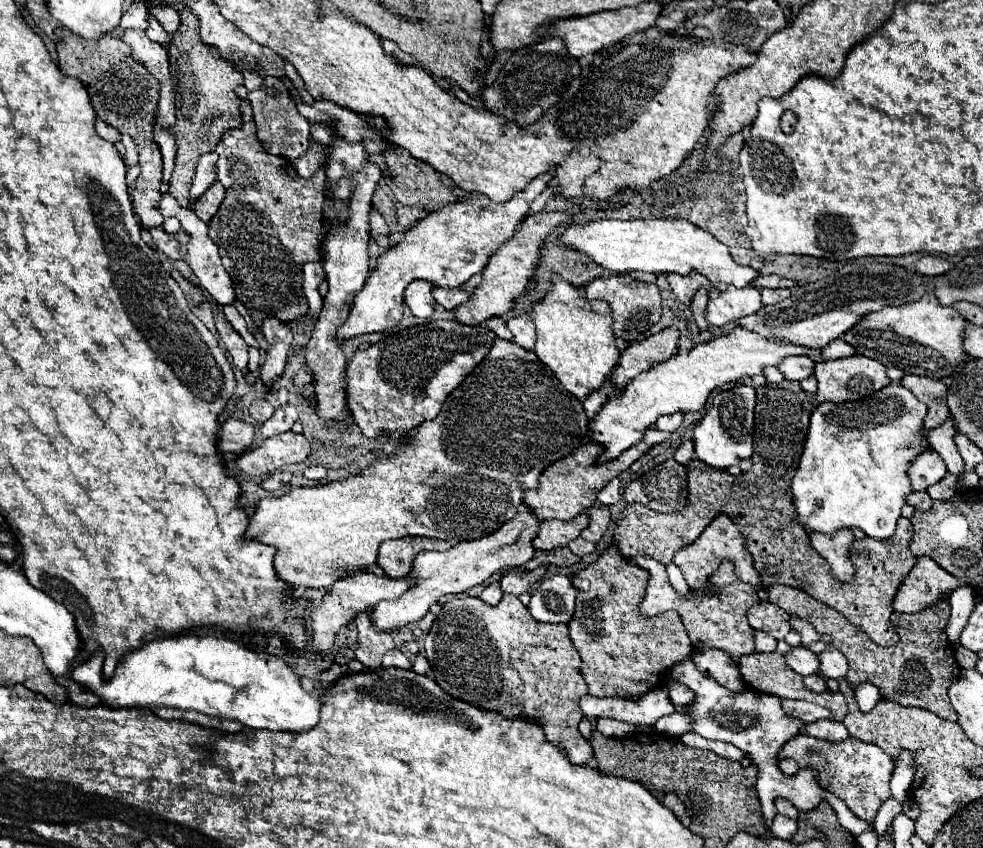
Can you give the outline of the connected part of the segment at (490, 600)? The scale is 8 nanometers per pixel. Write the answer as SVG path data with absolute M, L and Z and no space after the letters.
M492 581L492 583L480 593L480 599L486 601L488 605L500 603L500 599L502 599L502 593L500 593L500 581Z

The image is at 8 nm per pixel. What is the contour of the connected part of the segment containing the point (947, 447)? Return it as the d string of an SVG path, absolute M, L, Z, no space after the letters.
M948 419L948 421L944 421L944 425L938 425L936 429L928 431L928 441L944 459L948 471L958 477L964 469L964 461L962 461L958 447L954 443L954 435L956 435L954 423L952 423L952 419Z

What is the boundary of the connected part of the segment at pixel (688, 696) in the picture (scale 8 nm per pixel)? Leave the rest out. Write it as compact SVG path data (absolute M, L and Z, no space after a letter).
M670 683L668 691L670 691L670 699L672 699L674 705L690 705L692 699L694 699L692 689L688 689L682 683Z

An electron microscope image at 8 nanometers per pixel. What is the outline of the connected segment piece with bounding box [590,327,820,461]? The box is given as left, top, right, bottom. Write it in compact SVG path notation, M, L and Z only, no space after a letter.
M736 327L728 335L720 335L708 343L700 343L686 353L676 353L664 363L654 365L650 371L640 373L632 383L628 383L622 395L612 397L602 411L590 421L592 439L604 445L604 455L600 461L616 459L624 449L636 445L642 439L642 433L656 423L660 415L670 413L686 413L686 411L700 411L706 403L706 397L712 389L738 381L740 377L760 375L762 367L778 365L788 355L810 355L816 357L820 349L804 349L800 345L786 345L786 343L772 343L758 333L748 329Z

